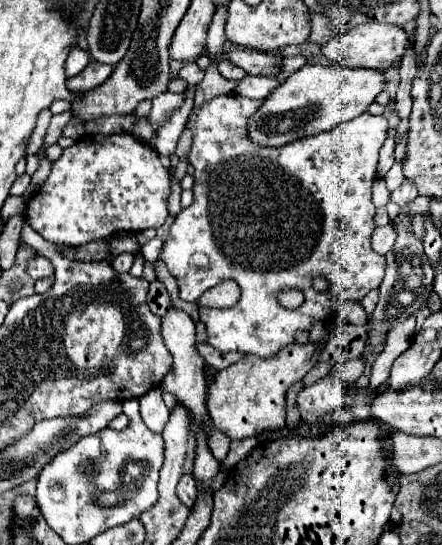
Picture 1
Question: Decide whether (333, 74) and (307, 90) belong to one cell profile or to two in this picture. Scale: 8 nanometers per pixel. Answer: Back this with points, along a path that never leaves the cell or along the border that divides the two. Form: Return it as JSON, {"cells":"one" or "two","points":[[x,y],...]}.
{"cells":"one","points":[[320,87]]}

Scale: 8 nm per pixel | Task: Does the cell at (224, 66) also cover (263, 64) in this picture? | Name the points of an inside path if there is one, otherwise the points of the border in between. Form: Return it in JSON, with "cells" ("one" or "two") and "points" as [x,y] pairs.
{"cells":"two","points":[[222,55],[225,56],[225,58],[228,58],[234,65],[237,65],[238,67],[244,69],[244,71],[246,71],[247,74]]}

